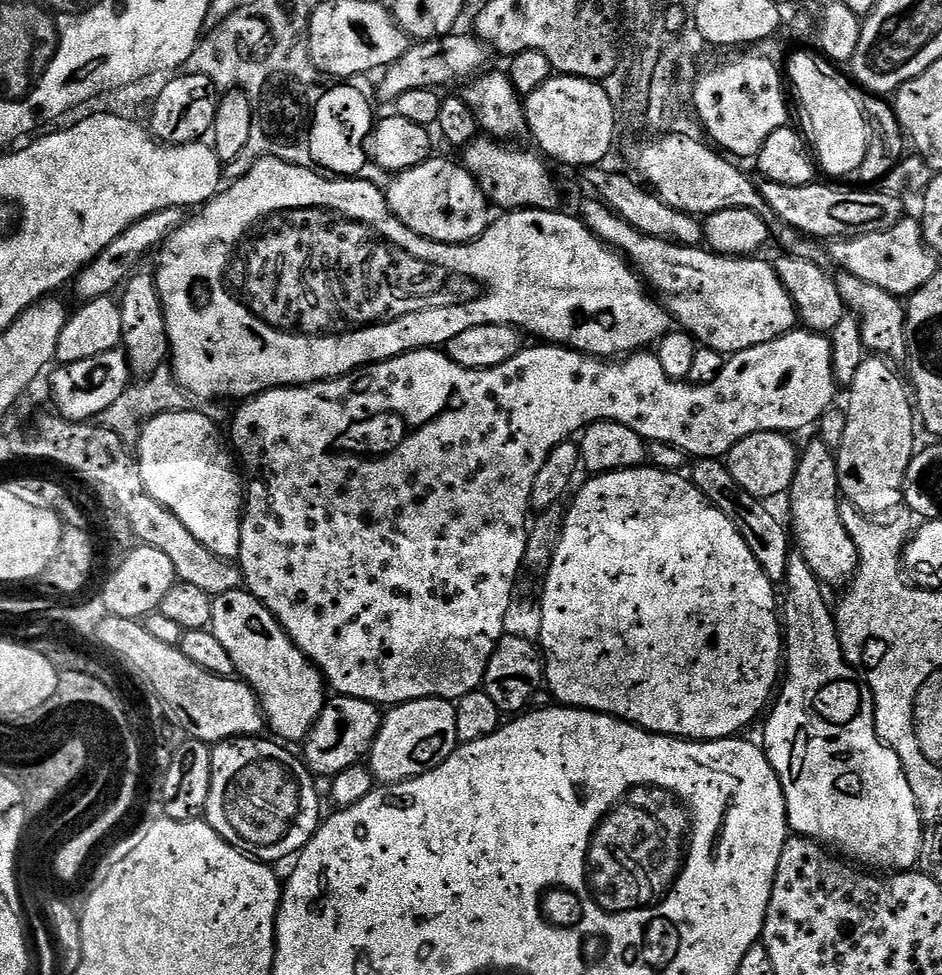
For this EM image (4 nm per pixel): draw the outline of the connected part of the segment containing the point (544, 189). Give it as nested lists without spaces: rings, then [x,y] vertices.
[[[477,138],[473,144],[463,149],[463,166],[476,179],[476,185],[482,190],[489,205],[496,207],[497,204],[500,210],[559,209],[560,192],[552,181],[552,172],[547,168],[549,165],[545,157],[535,151],[523,152],[520,148],[512,147],[516,146],[509,146],[495,138]]]

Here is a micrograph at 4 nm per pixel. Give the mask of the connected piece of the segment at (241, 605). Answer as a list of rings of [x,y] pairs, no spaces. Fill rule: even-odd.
[[[247,590],[215,597],[212,601],[210,631],[216,635],[218,642],[222,642],[226,654],[230,654],[236,676],[256,693],[267,727],[272,727],[277,732],[275,735],[284,742],[302,742],[306,739],[308,731],[324,709],[326,681],[308,656],[298,650],[270,610],[264,608],[263,602],[255,600]]]

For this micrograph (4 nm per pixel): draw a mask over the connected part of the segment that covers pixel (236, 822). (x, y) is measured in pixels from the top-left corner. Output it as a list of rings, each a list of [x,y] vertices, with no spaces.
[[[237,736],[212,748],[212,781],[204,816],[230,846],[276,866],[279,860],[299,854],[320,829],[320,792],[297,753],[287,752],[287,747],[275,739],[264,739]]]

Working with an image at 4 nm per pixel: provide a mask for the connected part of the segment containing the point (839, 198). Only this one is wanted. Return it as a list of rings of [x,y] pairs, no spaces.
[[[764,180],[759,185],[762,198],[769,213],[781,220],[781,225],[796,229],[797,233],[817,241],[849,240],[855,236],[874,234],[890,230],[899,220],[905,219],[904,201],[899,195],[883,190],[860,190],[847,192],[844,188],[835,188],[835,183],[813,182],[806,186],[782,186],[782,182]]]

